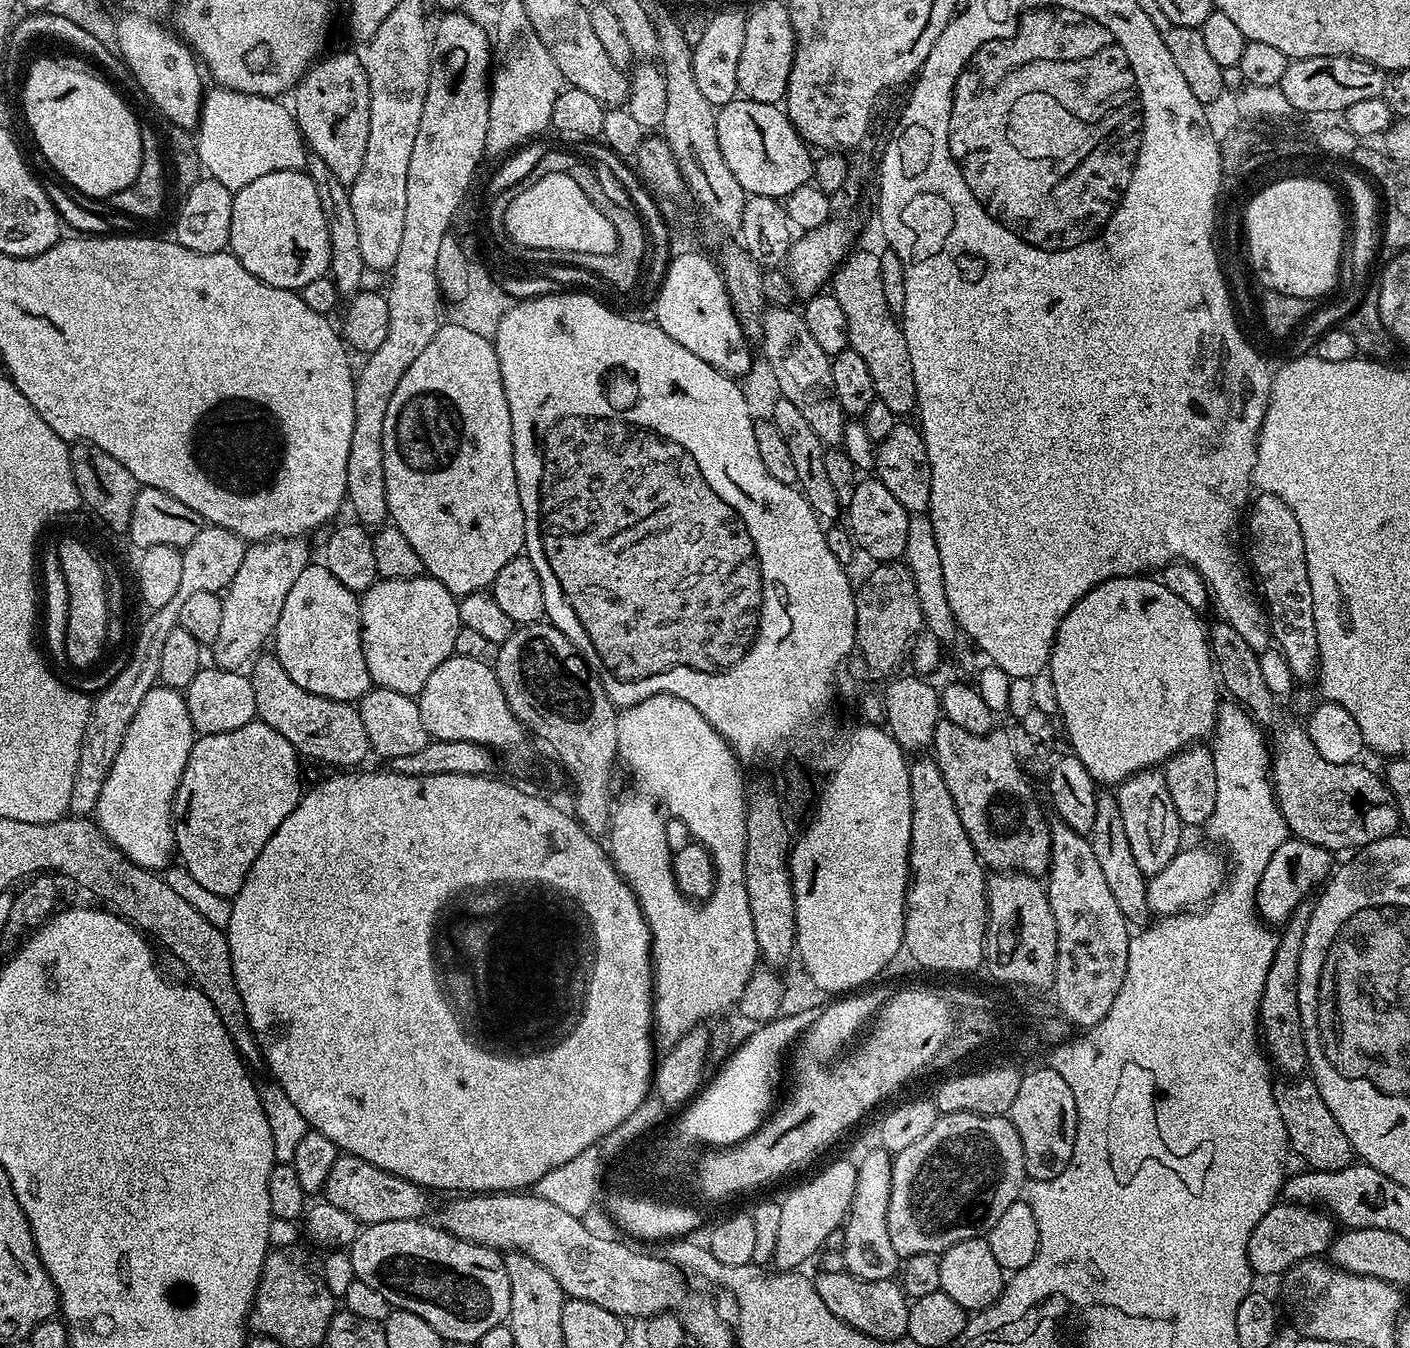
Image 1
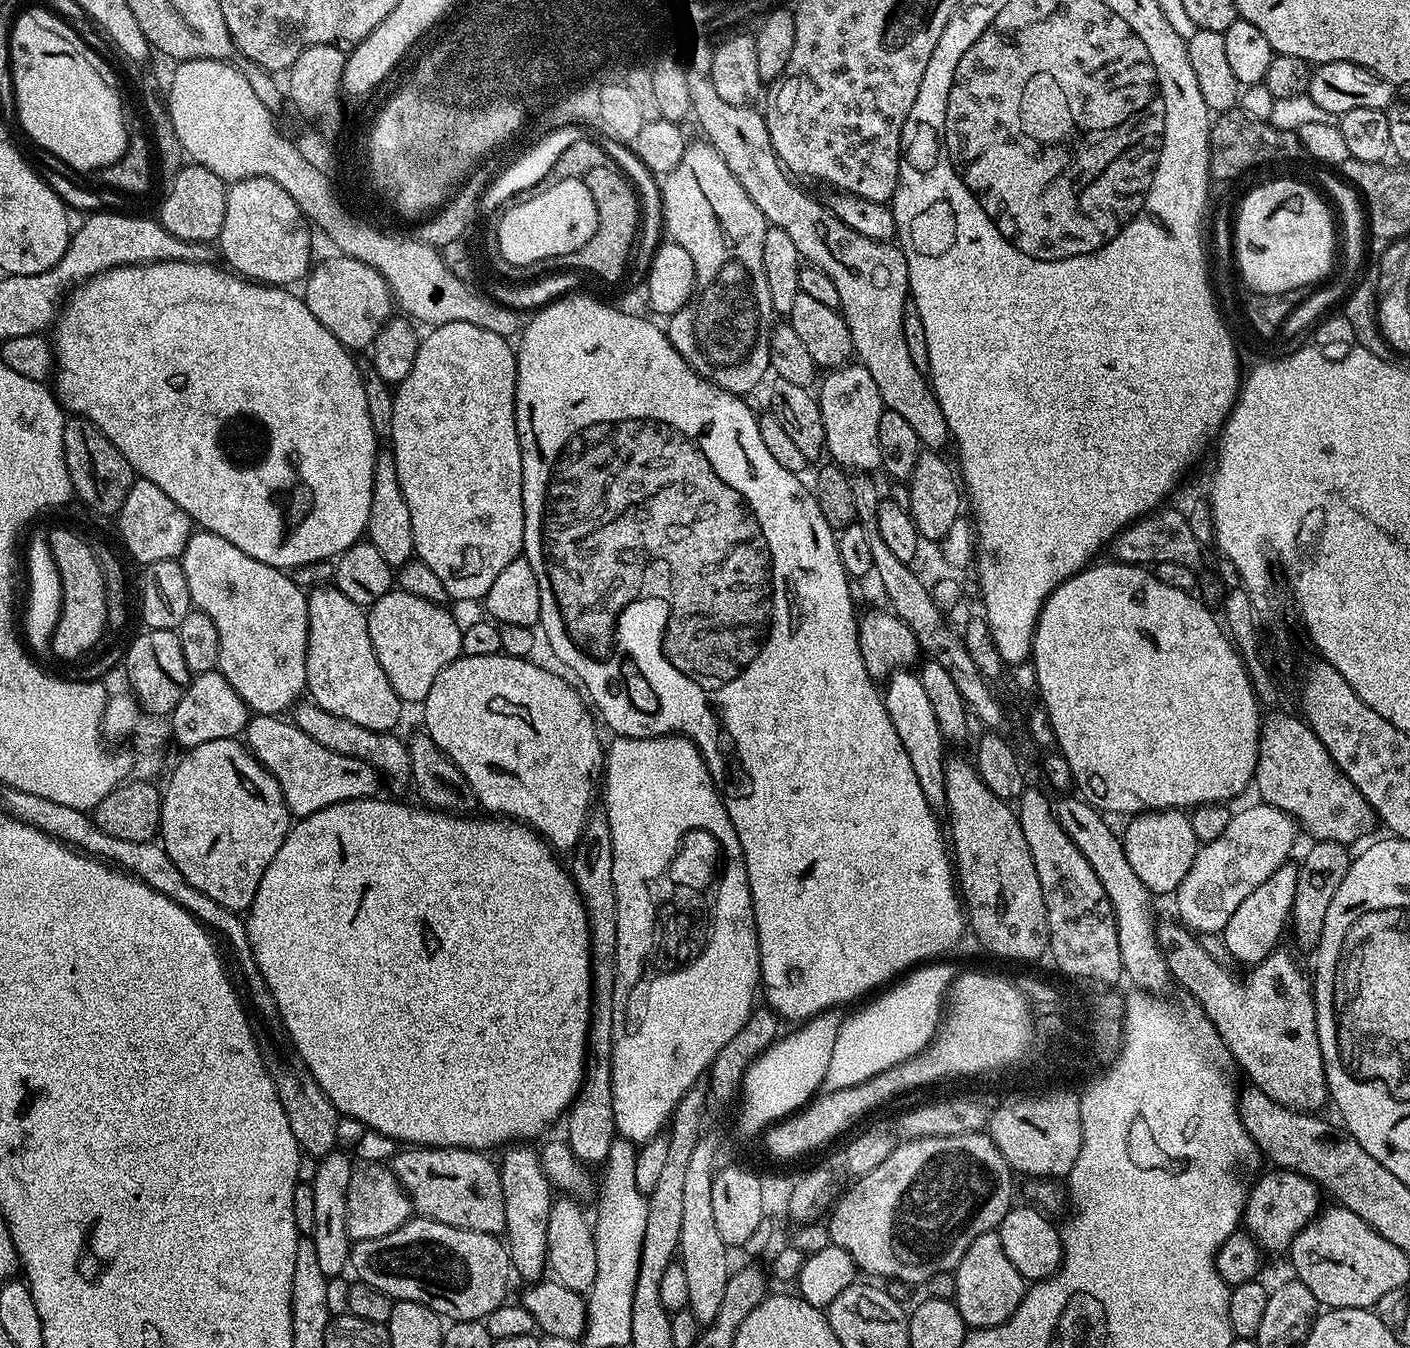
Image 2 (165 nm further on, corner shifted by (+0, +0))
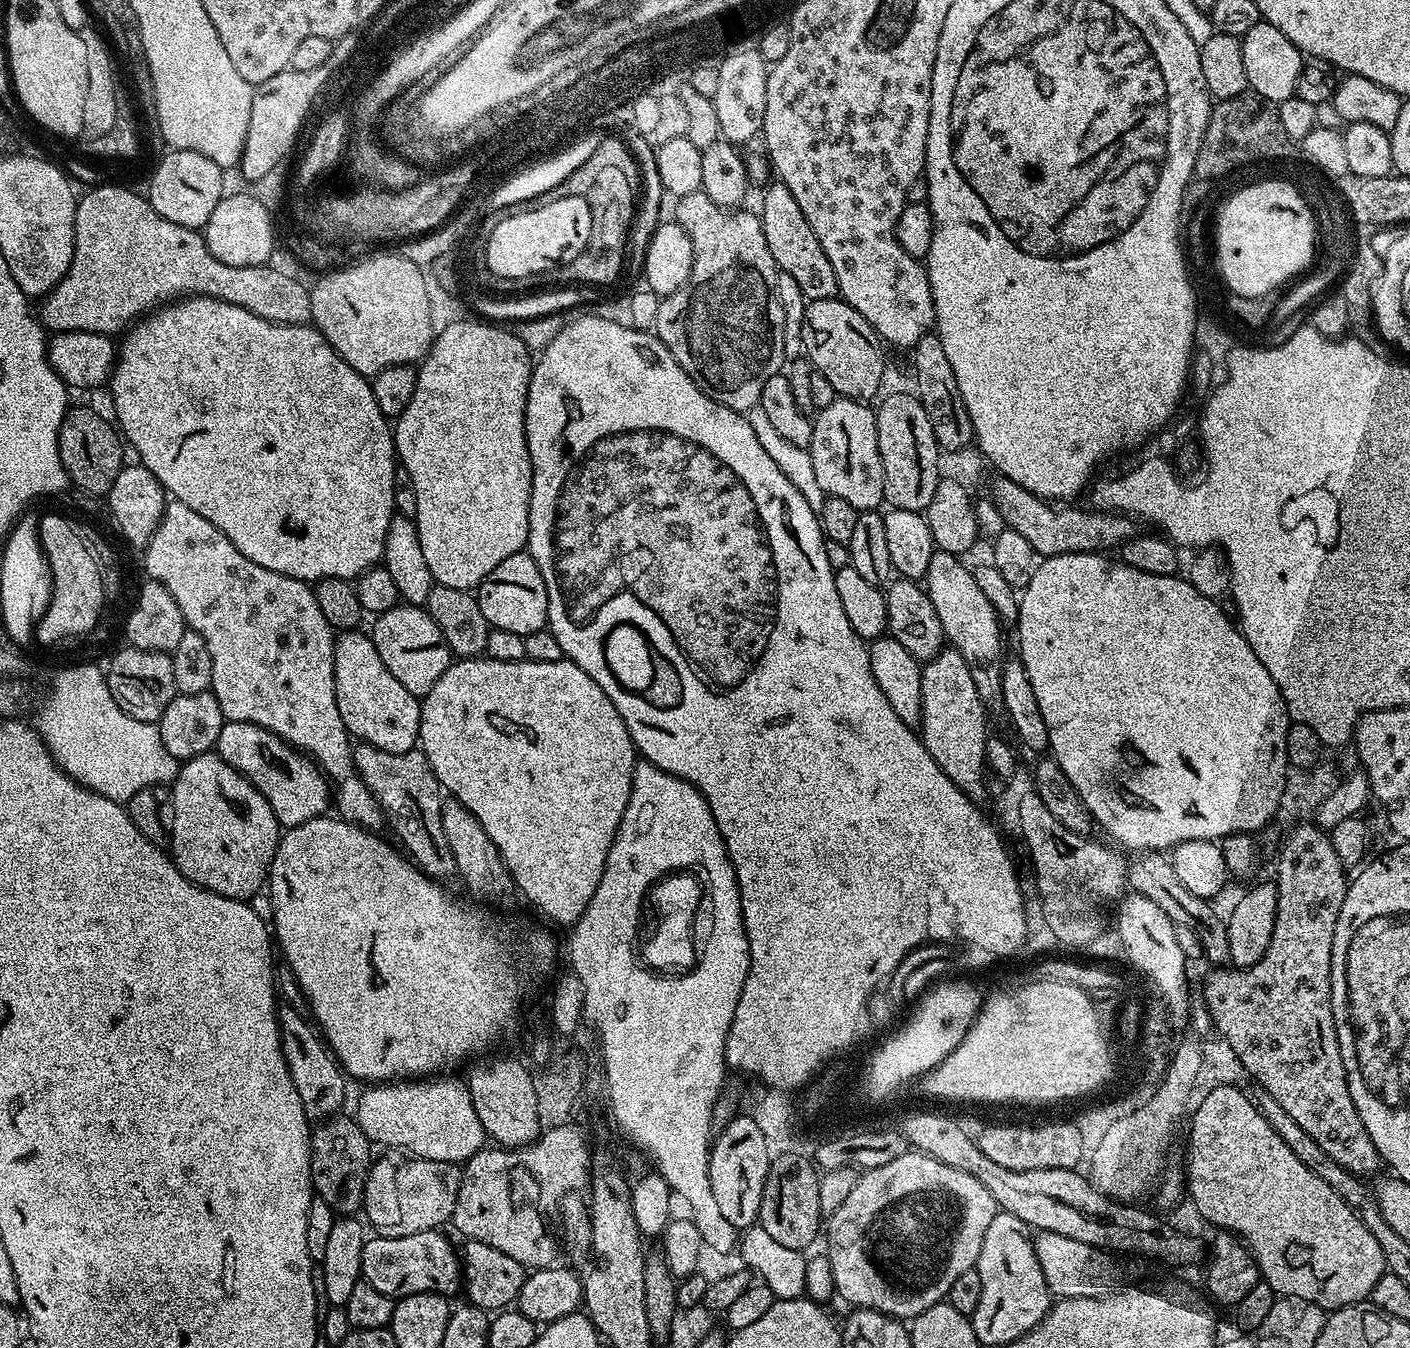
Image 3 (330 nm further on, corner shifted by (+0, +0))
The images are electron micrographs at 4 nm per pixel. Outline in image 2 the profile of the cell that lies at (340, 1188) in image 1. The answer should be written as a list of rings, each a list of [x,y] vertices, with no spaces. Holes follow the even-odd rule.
[[[412,1146],[407,1150],[397,1151],[390,1161],[390,1169],[411,1200],[411,1207],[423,1219],[437,1220],[446,1226],[454,1226],[462,1230],[500,1234],[504,1232],[504,1223],[506,1222],[500,1169],[495,1163],[491,1164],[484,1156],[487,1155],[483,1151],[471,1148],[422,1148]]]

